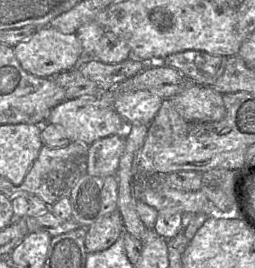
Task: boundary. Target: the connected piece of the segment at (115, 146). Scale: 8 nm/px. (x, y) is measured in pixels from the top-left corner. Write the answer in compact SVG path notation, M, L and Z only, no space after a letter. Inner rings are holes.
M111 135L94 141L87 149L84 172L91 176L115 175L125 148L125 137Z

